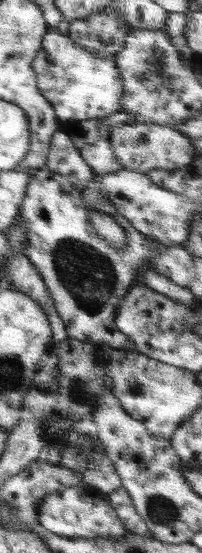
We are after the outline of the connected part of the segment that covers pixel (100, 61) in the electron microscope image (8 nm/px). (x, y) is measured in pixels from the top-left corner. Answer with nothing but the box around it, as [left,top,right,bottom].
[32,27,124,121]

